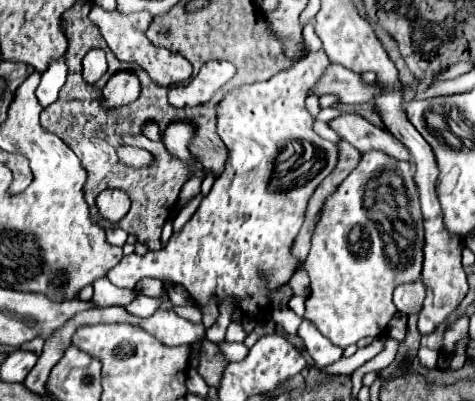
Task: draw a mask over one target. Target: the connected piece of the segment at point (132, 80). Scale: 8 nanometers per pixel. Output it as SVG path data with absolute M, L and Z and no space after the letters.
M132 71L114 73L102 89L102 105L105 109L130 105L140 97L140 89L142 85L136 73Z

